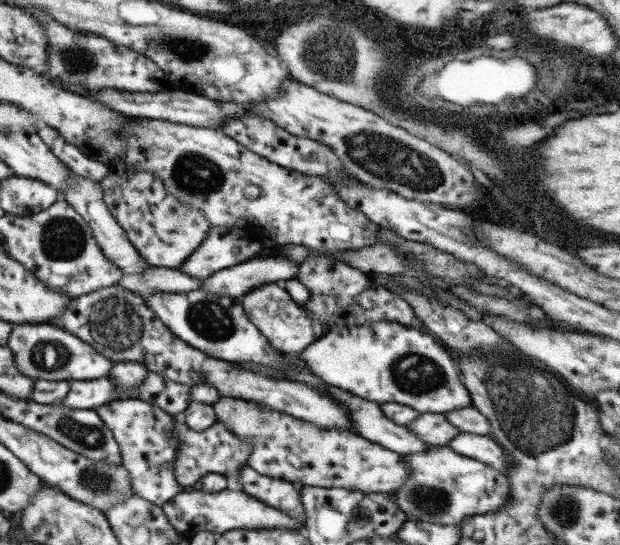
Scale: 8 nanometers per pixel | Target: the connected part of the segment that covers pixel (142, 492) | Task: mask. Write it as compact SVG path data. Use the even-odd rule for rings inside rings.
M126 398L101 404L93 411L119 446L120 464L130 475L130 488L135 496L160 506L185 490L178 485L174 476L180 434L174 433L174 422L170 415L146 401Z

